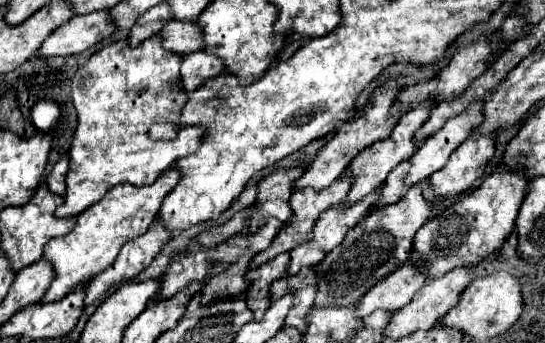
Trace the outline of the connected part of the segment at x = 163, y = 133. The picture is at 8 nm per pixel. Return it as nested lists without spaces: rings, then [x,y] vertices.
[[[155,123],[151,129],[149,129],[149,137],[151,139],[173,139],[173,137],[177,137],[177,133],[179,133],[179,127],[175,127],[175,125],[169,125],[169,123],[163,123],[163,125],[159,125],[159,123]]]

